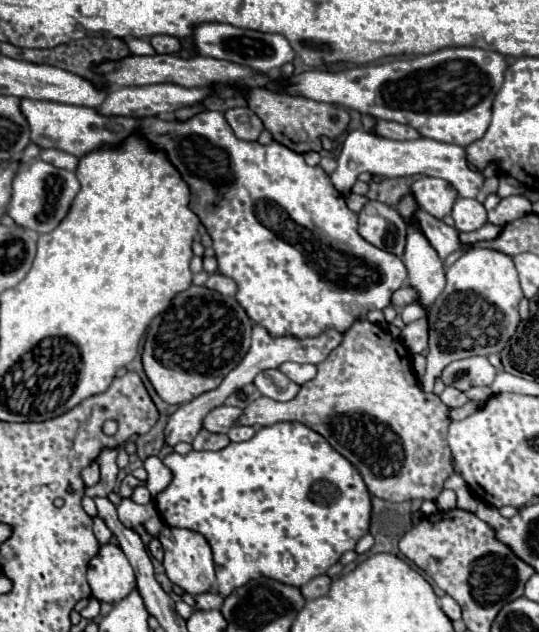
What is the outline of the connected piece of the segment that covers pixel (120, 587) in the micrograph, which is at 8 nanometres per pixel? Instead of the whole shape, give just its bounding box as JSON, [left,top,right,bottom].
[88,545,136,603]

